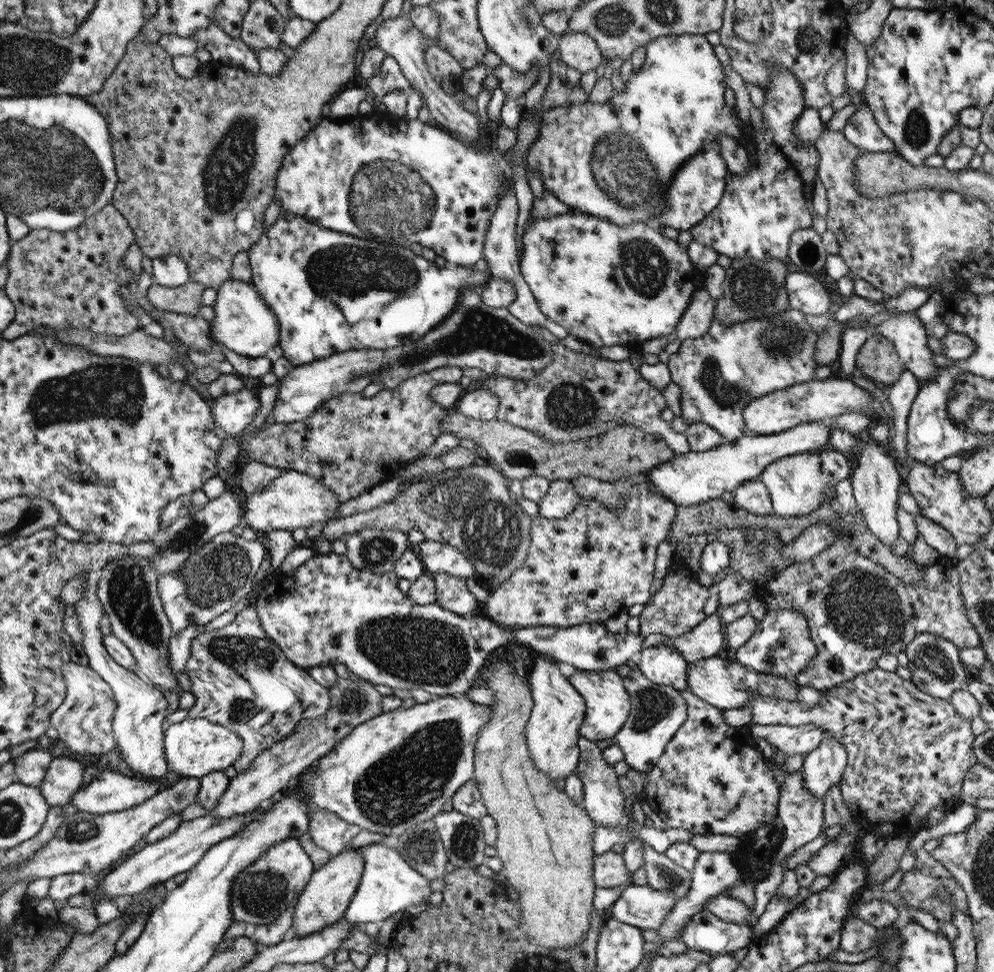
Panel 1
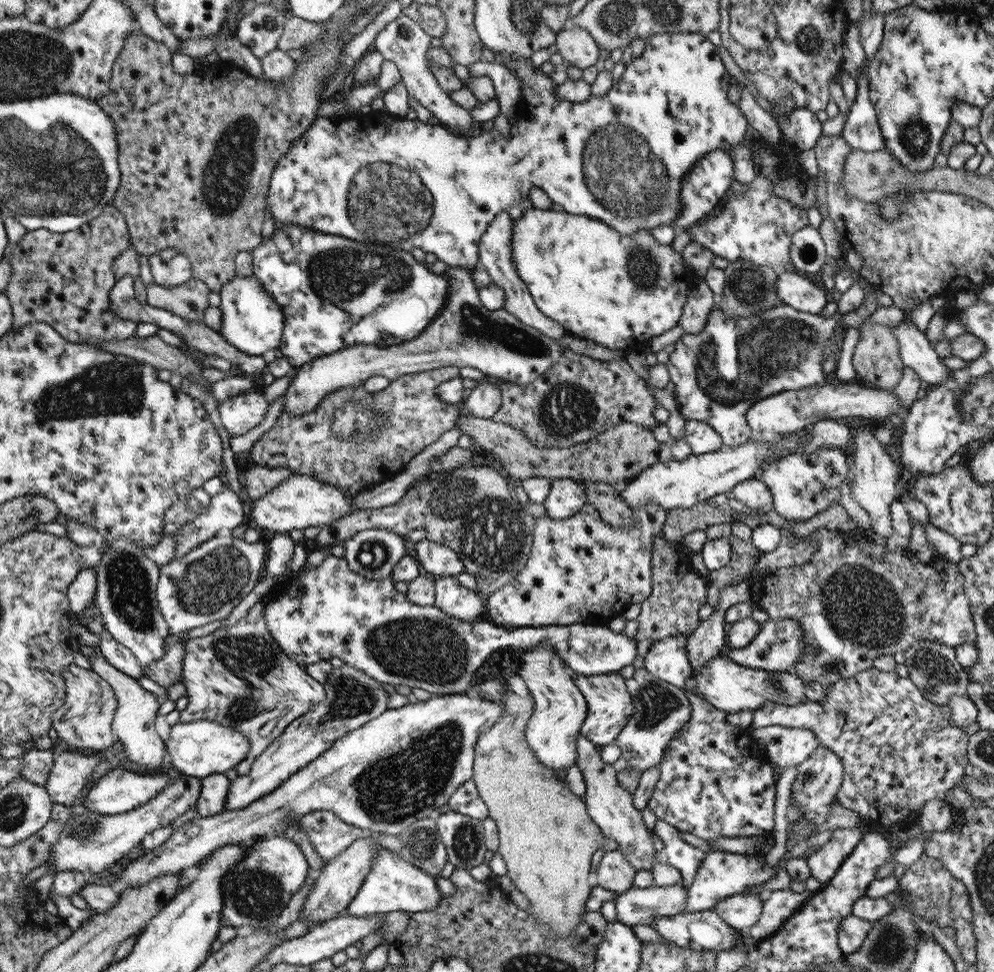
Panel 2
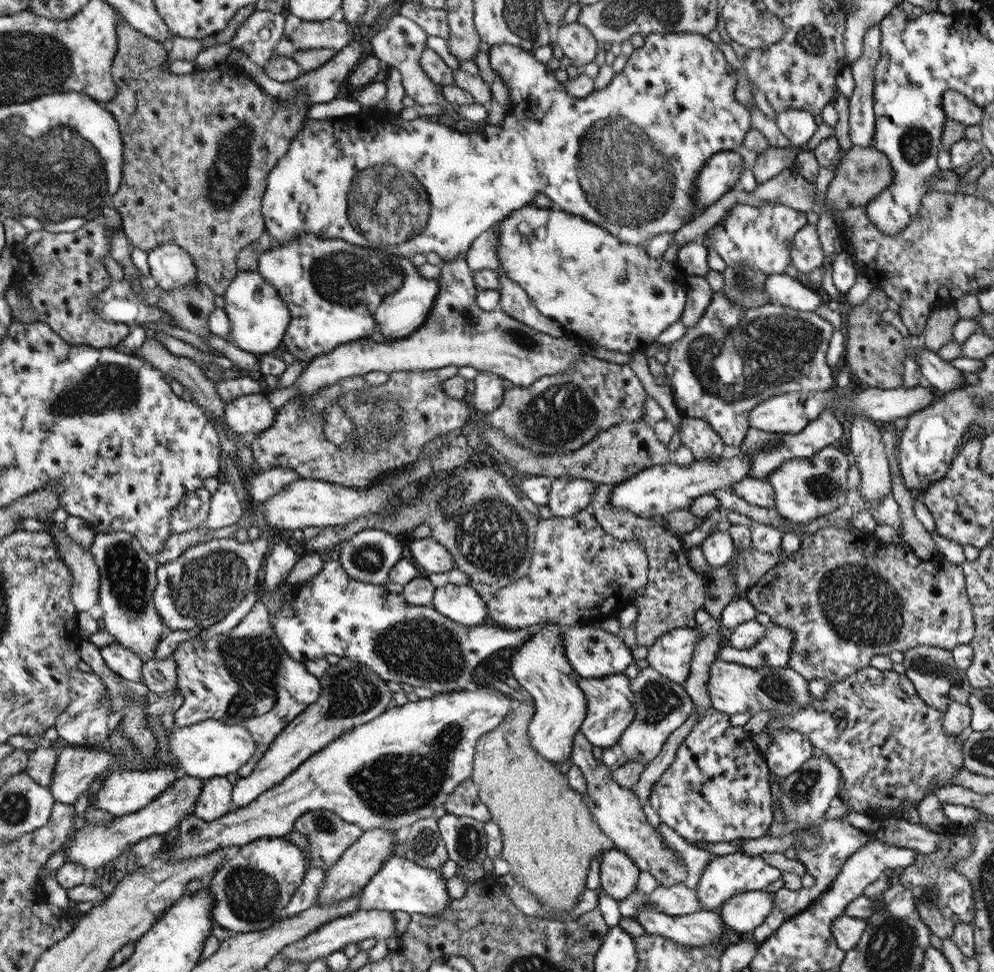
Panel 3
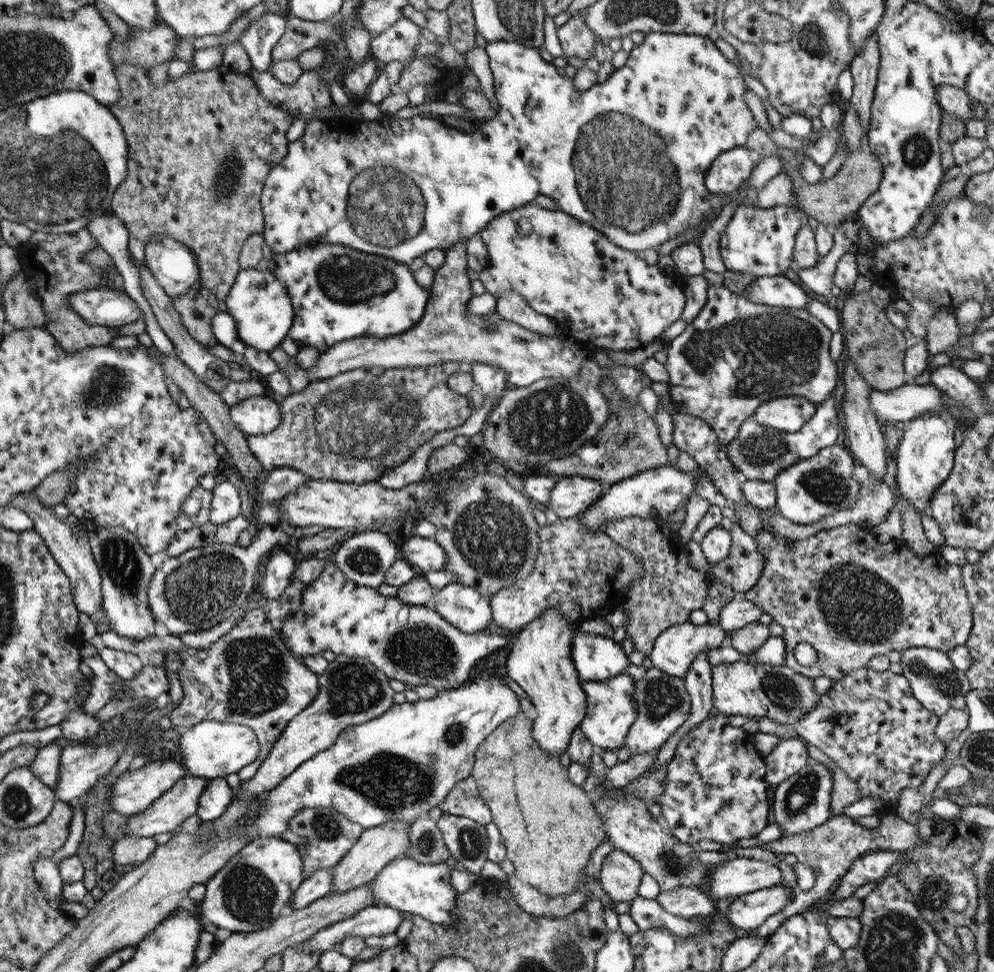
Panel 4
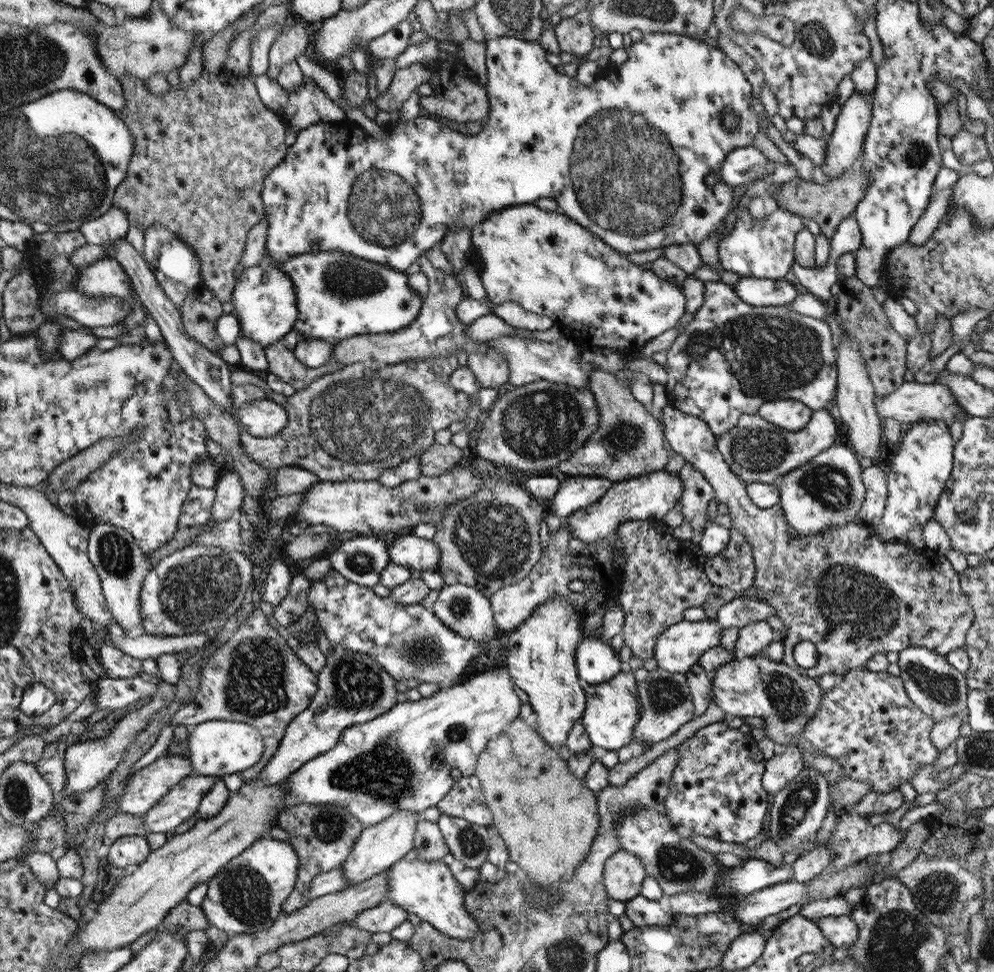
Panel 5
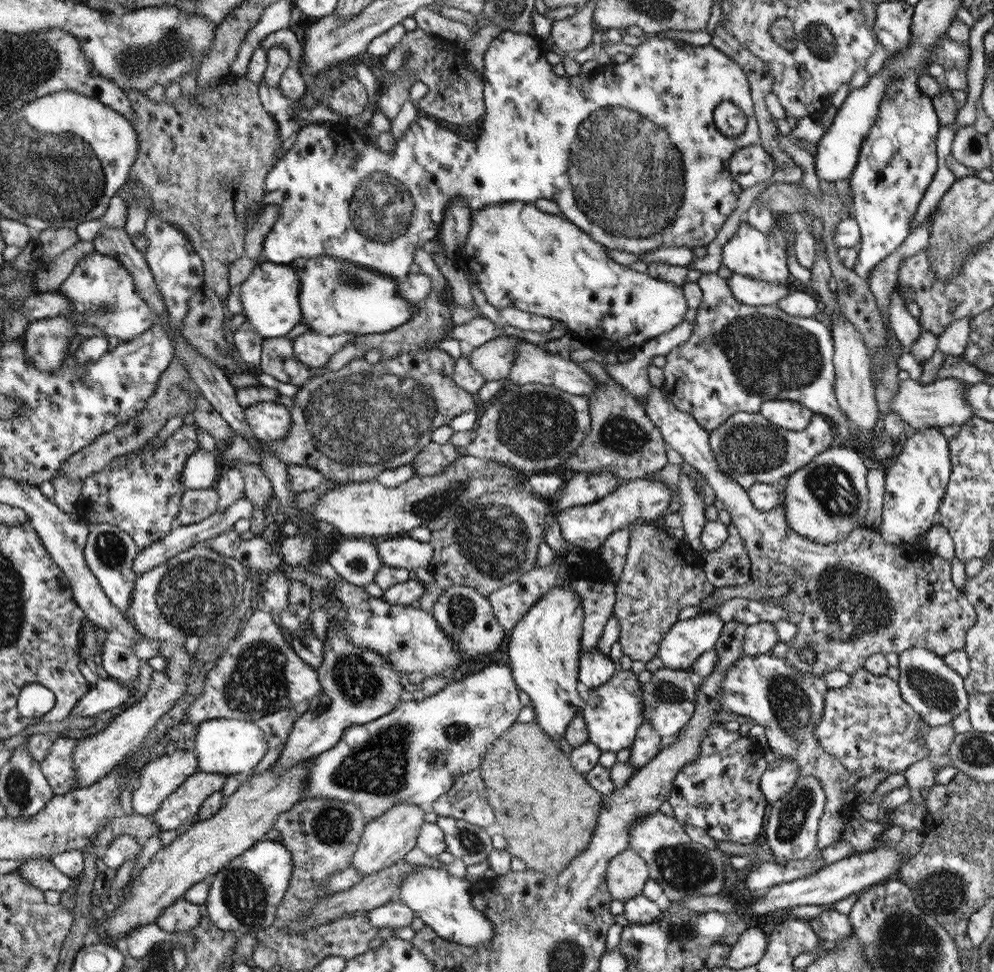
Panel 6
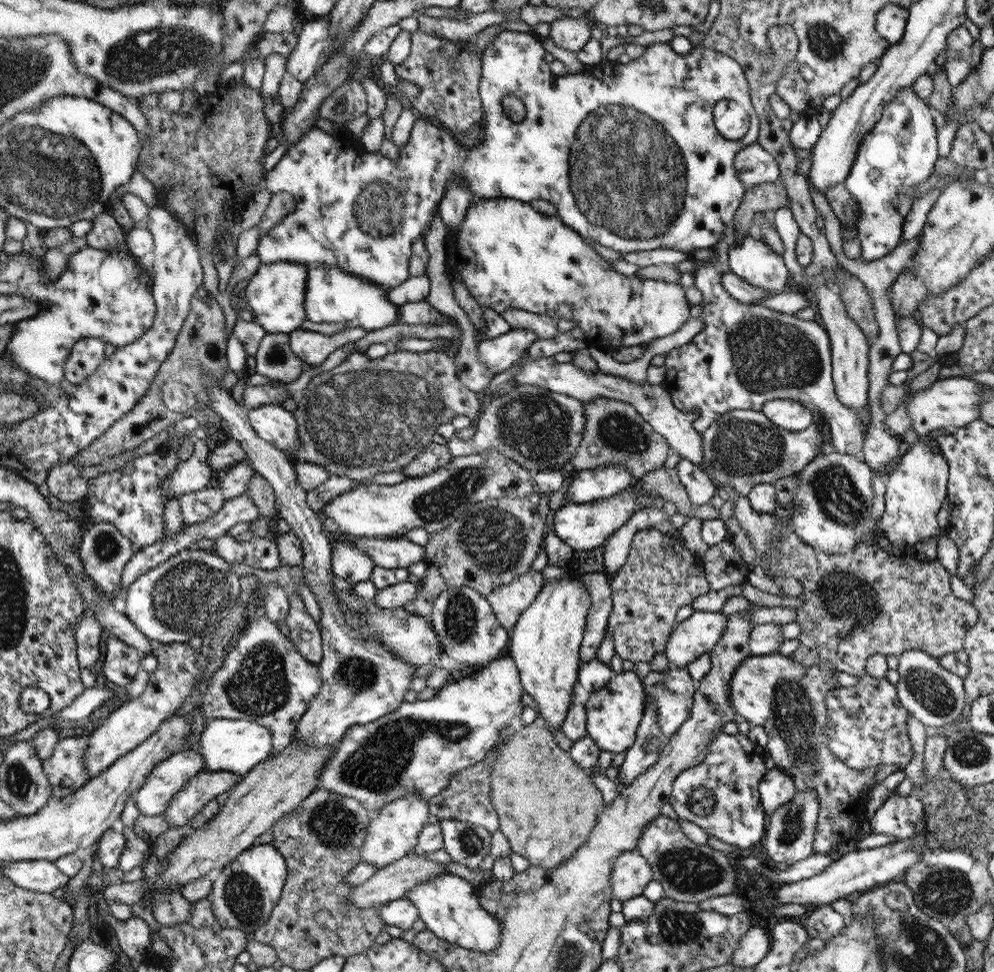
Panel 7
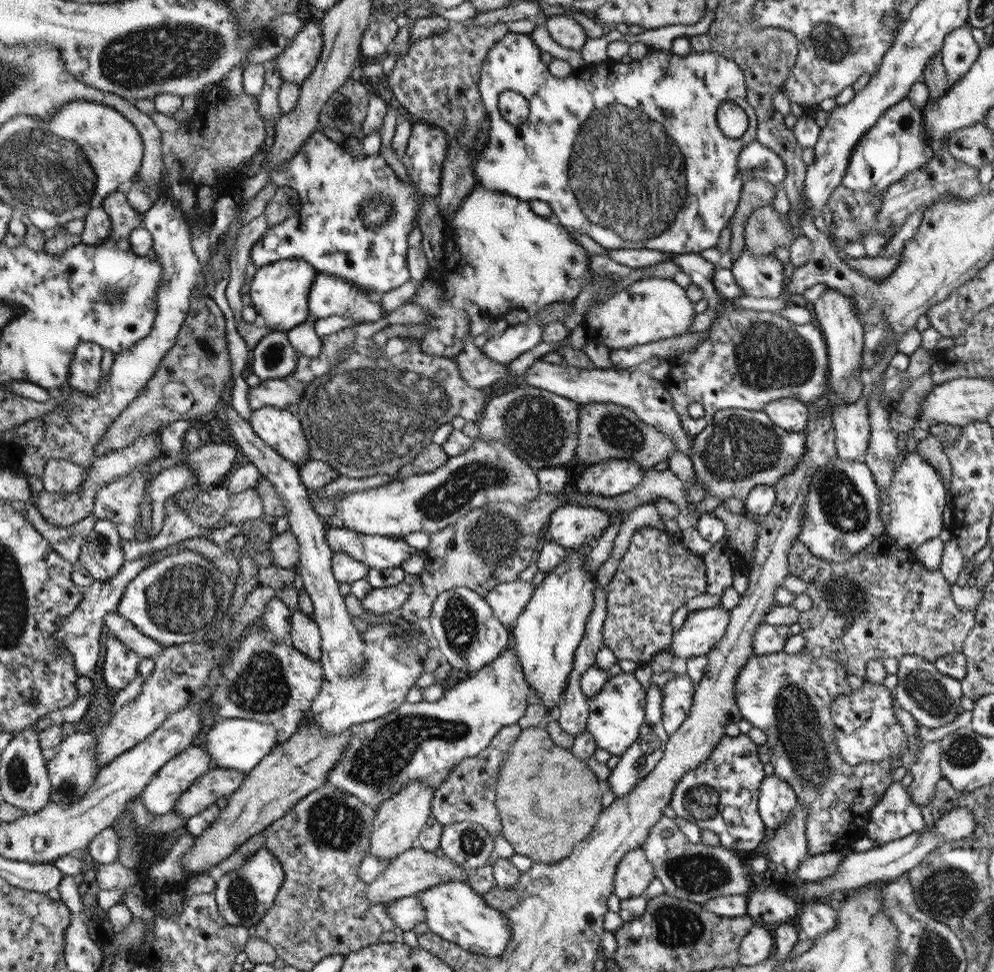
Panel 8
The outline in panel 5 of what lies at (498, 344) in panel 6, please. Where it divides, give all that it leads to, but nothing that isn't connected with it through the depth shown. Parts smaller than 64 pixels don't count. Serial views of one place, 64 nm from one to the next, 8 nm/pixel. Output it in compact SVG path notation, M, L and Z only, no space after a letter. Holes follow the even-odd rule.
M498 350L488 351L483 355L473 351L468 355L467 364L473 372L480 388L496 388L509 381L509 366L504 355Z

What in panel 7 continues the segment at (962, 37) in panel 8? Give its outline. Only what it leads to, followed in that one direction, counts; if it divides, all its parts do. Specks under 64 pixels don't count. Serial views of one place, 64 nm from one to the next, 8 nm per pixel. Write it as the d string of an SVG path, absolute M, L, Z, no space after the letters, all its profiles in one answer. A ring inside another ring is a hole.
M964 25L954 28L948 36L948 54L943 57L942 65L946 69L946 76L952 88L964 82L967 74L971 72L970 60L974 41Z

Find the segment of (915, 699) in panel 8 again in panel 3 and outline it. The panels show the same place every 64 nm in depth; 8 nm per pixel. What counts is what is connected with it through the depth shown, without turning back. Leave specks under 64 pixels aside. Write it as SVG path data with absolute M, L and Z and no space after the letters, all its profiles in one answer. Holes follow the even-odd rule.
M922 644L903 652L903 655L902 664L906 669L905 676L913 682L918 696L927 704L927 708L945 712L952 700L962 704L967 703L972 686L966 672L956 665L950 650Z

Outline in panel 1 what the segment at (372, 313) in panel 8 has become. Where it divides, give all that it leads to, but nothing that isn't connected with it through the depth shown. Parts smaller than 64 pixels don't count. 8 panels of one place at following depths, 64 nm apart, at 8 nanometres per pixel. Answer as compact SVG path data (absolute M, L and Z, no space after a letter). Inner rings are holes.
M281 211L274 225L270 228L263 227L262 236L256 244L253 244L248 250L250 266L253 272L252 282L255 284L261 297L267 302L267 305L277 314L279 318L280 330L280 348L284 351L284 357L288 359L295 367L309 364L315 360L330 357L333 354L341 353L350 349L373 348L378 350L391 349L402 346L406 343L418 342L421 336L430 332L443 318L446 318L457 305L461 292L470 287L479 295L483 291L484 285L489 282L491 274L487 263L477 263L475 266L447 265L438 268L434 261L428 261L422 255L416 255L408 246L399 241L395 241L388 236L365 236L361 238L351 234L342 234L325 226L318 226L317 222L310 222L305 216L292 214L291 212Z

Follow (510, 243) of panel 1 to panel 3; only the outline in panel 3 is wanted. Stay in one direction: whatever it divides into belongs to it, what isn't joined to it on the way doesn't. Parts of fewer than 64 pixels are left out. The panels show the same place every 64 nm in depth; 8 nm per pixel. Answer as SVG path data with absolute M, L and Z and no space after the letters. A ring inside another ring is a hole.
M494 224L486 232L480 234L480 236L472 242L465 259L472 271L490 270L499 274L499 310L538 332L549 334L554 338L564 338L562 332L563 326L559 322L538 312L531 298L524 292L524 289L517 282L509 278L509 276L503 274L499 258L497 257L497 224Z

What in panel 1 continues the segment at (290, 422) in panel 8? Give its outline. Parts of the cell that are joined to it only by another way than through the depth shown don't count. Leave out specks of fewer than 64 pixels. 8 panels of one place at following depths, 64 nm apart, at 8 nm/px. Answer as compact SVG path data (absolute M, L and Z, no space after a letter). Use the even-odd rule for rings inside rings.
M246 388L232 394L222 395L214 400L211 408L214 420L229 437L236 437L248 429L258 414L261 402L259 396Z

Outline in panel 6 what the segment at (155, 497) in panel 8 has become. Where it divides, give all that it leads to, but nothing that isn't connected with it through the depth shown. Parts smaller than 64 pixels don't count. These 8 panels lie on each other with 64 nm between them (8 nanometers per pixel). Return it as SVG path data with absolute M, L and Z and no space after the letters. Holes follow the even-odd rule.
M202 448L188 458L181 475L185 490L210 488L214 480L218 480L221 472L217 468L215 457Z

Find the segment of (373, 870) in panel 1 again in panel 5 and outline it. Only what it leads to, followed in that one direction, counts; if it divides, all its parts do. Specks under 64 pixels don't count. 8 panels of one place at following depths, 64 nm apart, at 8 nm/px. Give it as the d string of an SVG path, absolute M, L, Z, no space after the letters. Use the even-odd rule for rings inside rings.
M400 859L396 865L386 870L388 878L388 895L386 900L404 908L414 920L429 922L440 933L451 939L476 939L478 921L472 918L464 908L466 891L458 884L449 866L442 861L429 863L414 859Z

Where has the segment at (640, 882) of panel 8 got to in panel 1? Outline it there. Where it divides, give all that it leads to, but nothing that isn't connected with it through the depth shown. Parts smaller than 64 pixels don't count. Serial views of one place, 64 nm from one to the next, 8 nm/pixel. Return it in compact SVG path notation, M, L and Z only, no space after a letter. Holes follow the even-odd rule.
M608 851L593 858L593 878L597 887L601 888L626 888L630 874L624 866L623 855Z

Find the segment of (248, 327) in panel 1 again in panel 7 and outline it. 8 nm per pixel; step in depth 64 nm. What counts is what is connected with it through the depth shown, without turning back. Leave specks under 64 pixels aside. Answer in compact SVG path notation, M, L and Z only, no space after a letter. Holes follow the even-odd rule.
M303 263L261 264L243 289L241 300L246 306L250 306L248 310L268 334L289 334L307 319L305 306L307 278L309 270Z

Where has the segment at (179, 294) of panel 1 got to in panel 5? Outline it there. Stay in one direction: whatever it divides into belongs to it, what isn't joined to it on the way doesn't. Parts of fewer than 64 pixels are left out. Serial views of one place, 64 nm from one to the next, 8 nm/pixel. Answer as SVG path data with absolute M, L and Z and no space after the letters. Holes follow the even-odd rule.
M200 284L184 299L180 311L187 335L219 355L226 344L217 333L216 321L224 312L215 292Z

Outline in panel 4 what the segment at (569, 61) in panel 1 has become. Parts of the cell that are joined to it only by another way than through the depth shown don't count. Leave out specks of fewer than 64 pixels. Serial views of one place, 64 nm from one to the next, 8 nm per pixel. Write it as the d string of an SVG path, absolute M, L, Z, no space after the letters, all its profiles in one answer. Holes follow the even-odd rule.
M580 11L565 24L557 27L558 39L564 50L564 56L581 65L588 58L594 57L598 50L599 40L590 30Z

